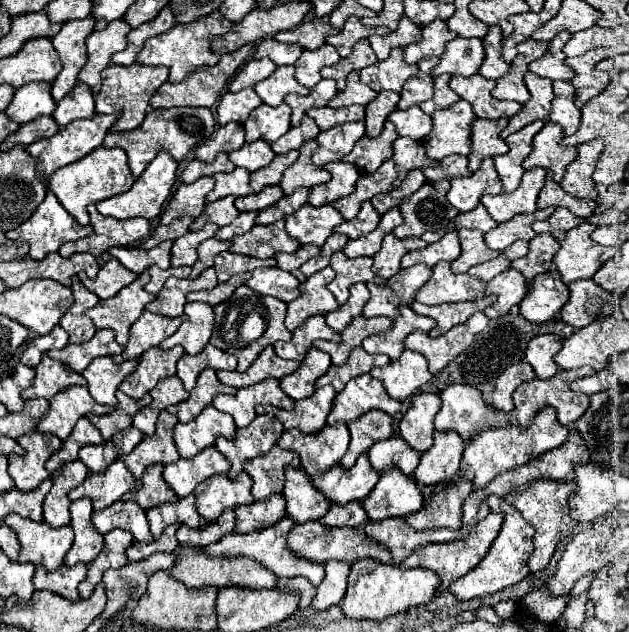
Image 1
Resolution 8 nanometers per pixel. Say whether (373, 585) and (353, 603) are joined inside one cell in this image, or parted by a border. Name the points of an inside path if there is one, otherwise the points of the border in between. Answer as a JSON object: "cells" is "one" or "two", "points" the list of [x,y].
{"cells":"one","points":[[365,598]]}

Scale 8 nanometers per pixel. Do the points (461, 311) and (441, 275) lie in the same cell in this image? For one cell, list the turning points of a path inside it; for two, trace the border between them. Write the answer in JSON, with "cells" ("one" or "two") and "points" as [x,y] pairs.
{"cells":"two","points":[[415,301],[420,302],[420,304],[438,305],[445,303],[479,300],[480,298],[483,298],[485,295]]}

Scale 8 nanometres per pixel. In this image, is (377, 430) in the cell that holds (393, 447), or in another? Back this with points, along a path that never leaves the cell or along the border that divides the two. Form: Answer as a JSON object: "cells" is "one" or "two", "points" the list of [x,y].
{"cells":"two","points":[[367,453],[368,450],[376,442],[391,438],[393,435]]}

